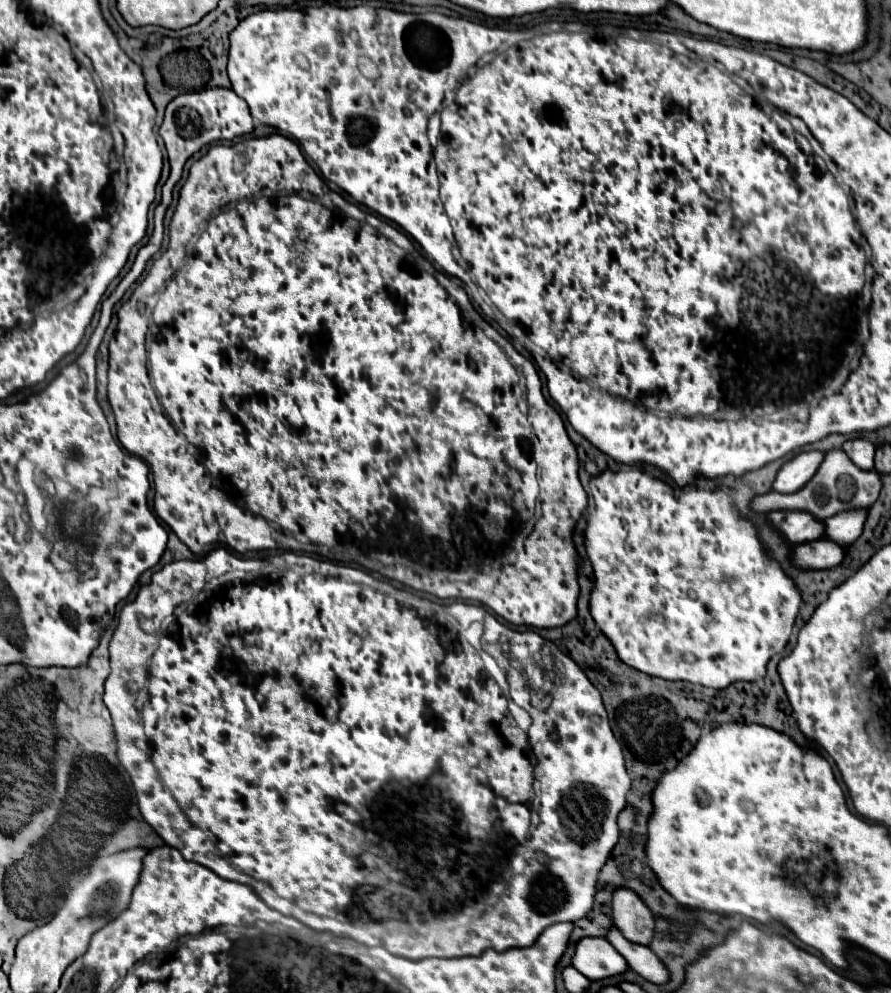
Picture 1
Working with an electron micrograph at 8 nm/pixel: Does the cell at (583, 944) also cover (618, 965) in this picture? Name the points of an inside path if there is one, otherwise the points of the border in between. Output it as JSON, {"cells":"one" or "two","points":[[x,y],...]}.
{"cells":"one","points":[[600,955]]}

